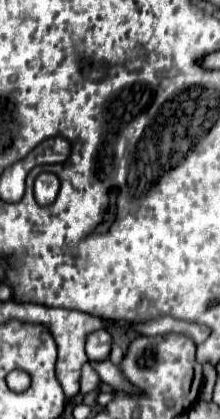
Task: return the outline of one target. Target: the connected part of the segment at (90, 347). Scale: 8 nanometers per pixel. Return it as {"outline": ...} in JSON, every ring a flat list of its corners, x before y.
{"outline":[[104,329,88,333,88,337,86,337,86,355,88,355,88,359,90,361,106,359,108,353,110,353,110,343,112,343,112,337]]}

